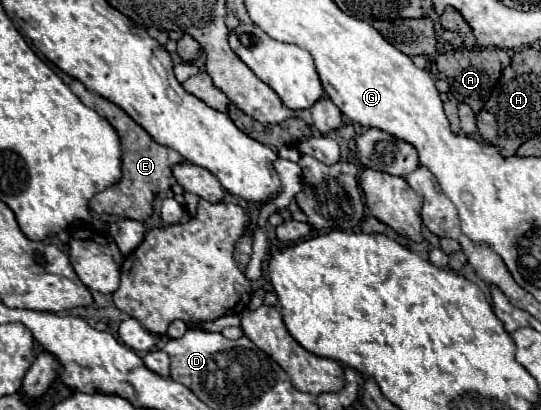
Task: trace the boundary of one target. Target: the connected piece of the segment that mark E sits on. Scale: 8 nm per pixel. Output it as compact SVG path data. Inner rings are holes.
M73 81L69 85L69 89L91 109L95 109L101 117L105 117L115 131L119 133L119 137L123 139L123 177L119 183L111 185L109 189L97 193L91 201L89 201L89 209L93 209L99 215L119 215L125 219L135 219L135 221L145 221L151 217L151 203L153 197L161 191L167 191L173 185L173 175L171 175L171 167L175 163L171 163L171 149L157 145L121 107L117 107L115 103L87 91L79 81Z

